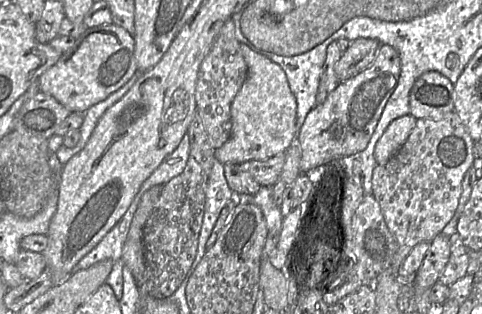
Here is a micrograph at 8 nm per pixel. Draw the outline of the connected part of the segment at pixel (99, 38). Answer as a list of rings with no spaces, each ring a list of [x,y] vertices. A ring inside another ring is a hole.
[[[109,23],[86,29],[74,45],[39,77],[39,88],[72,113],[84,114],[90,107],[124,86],[139,70],[134,49],[134,35],[118,25]]]

